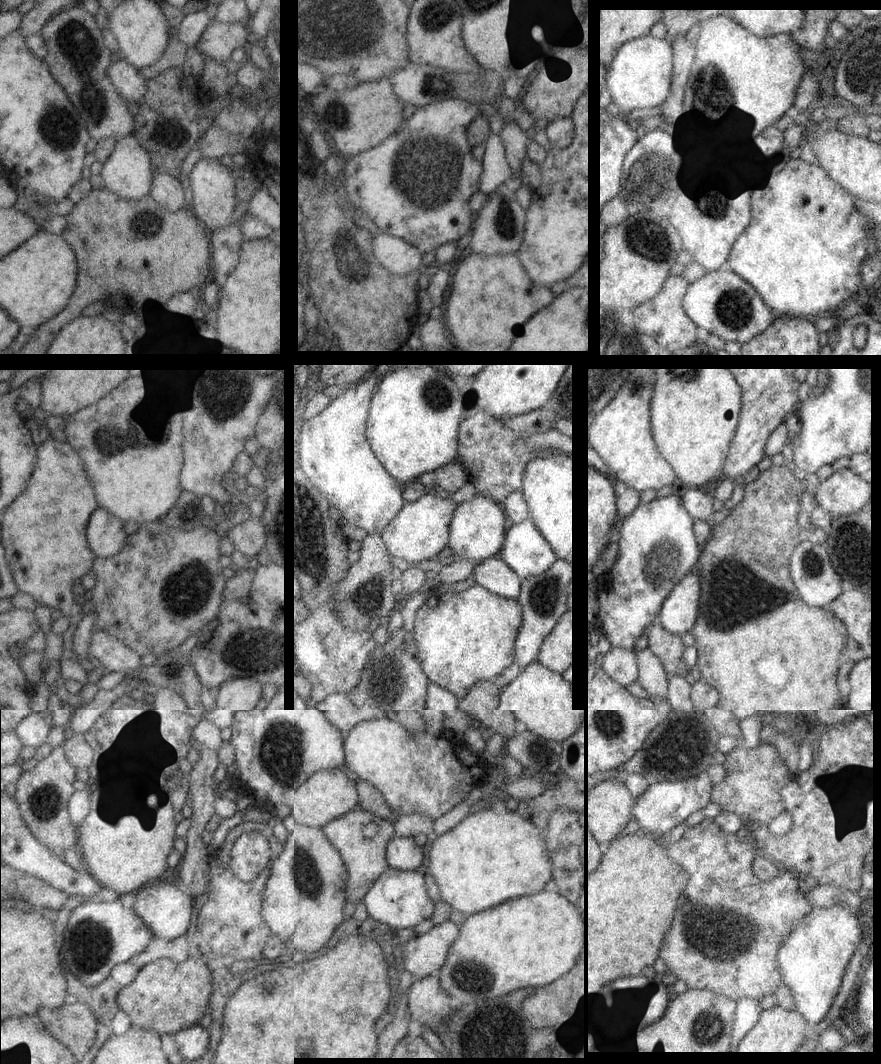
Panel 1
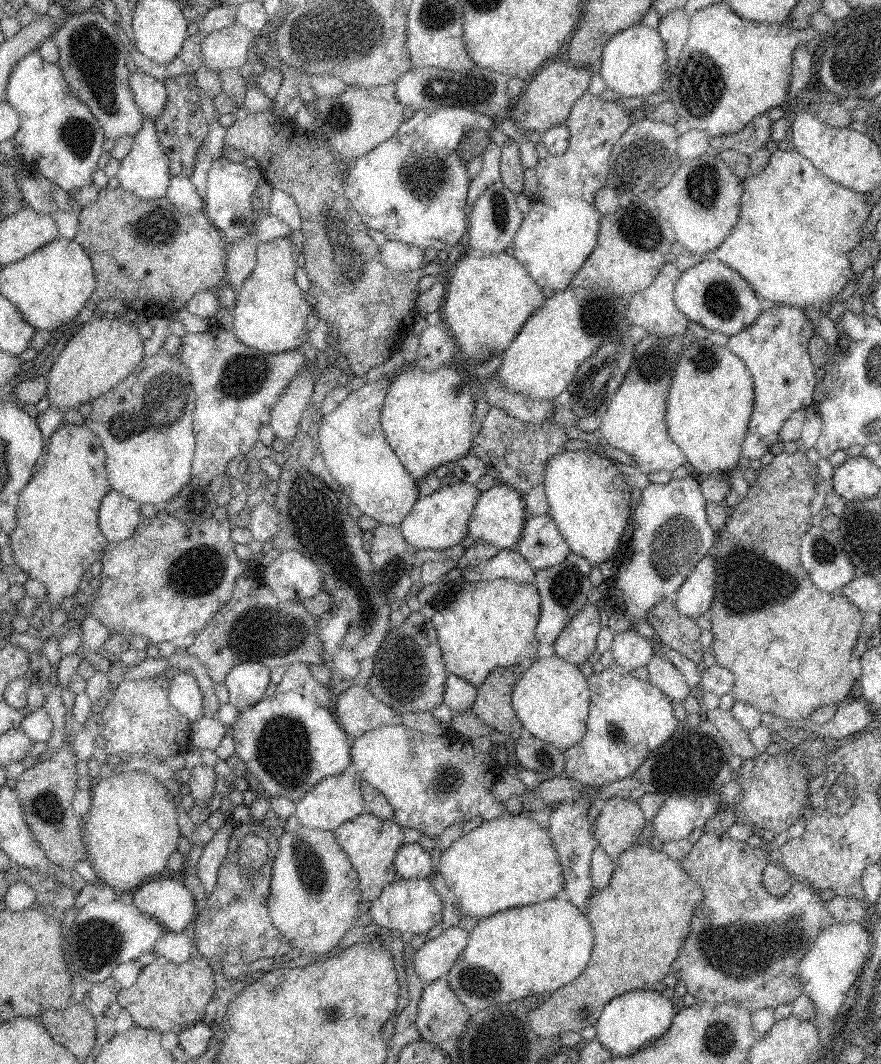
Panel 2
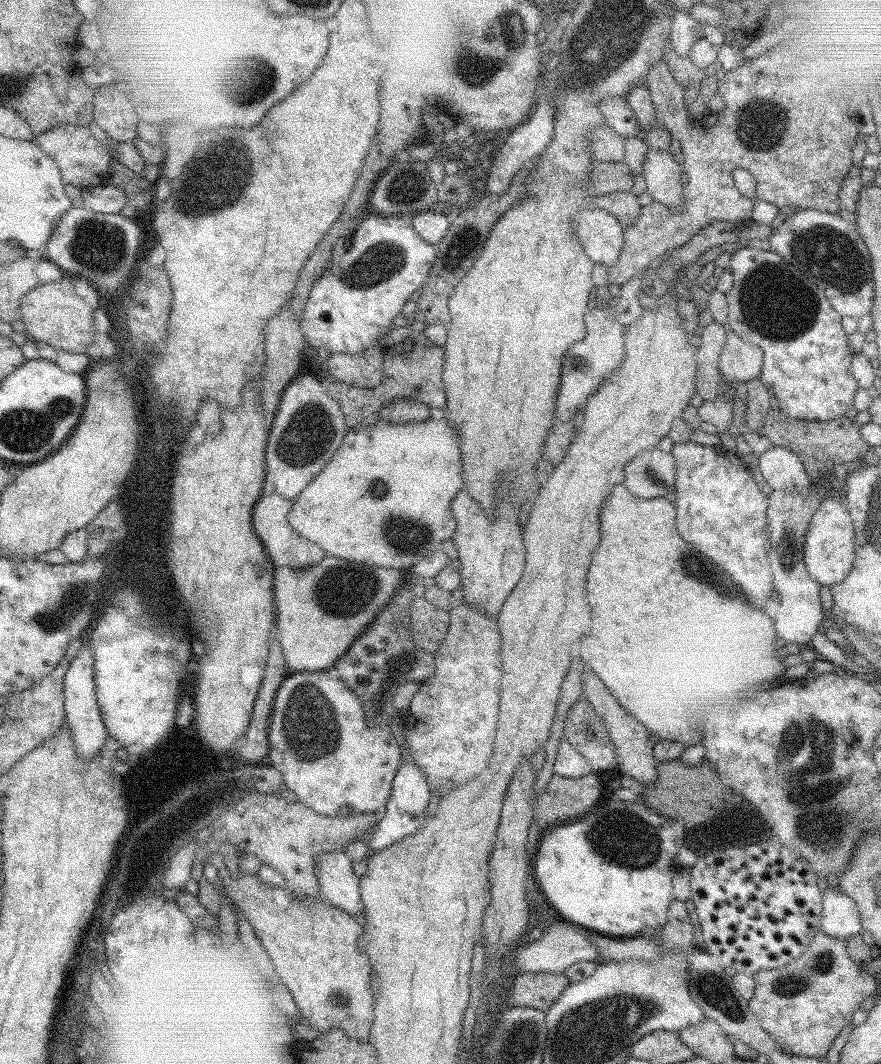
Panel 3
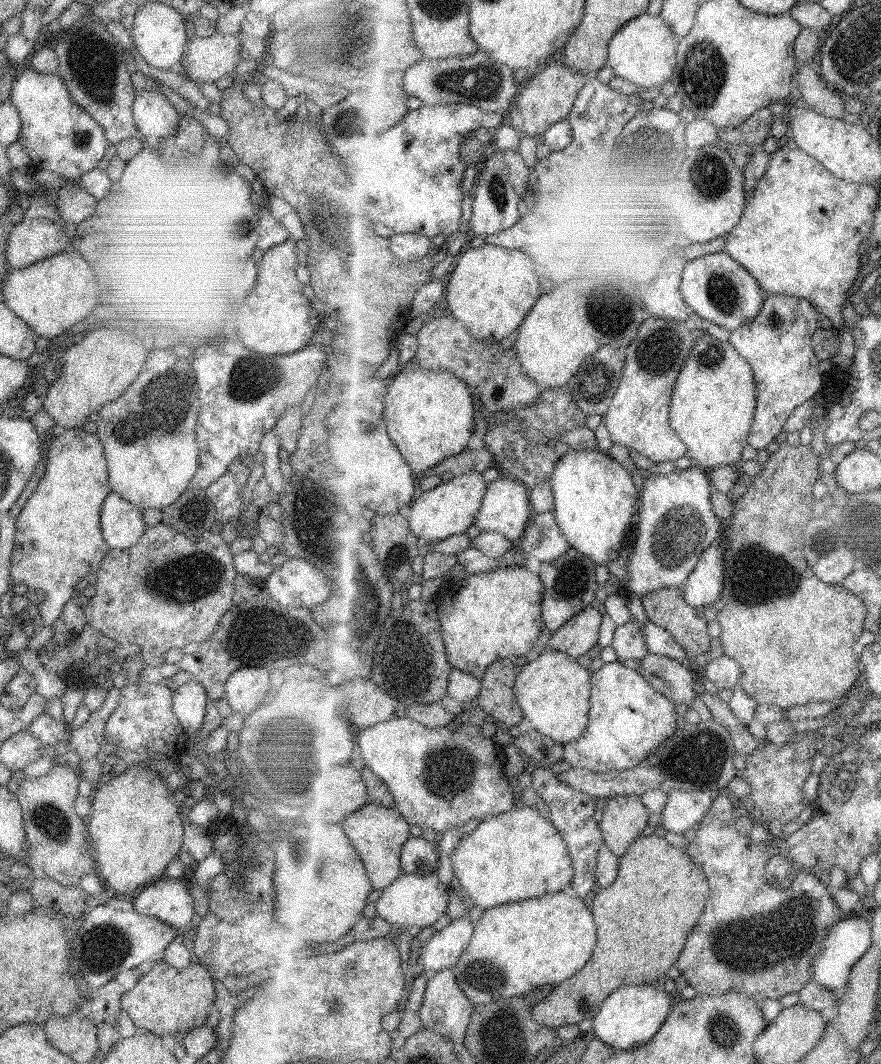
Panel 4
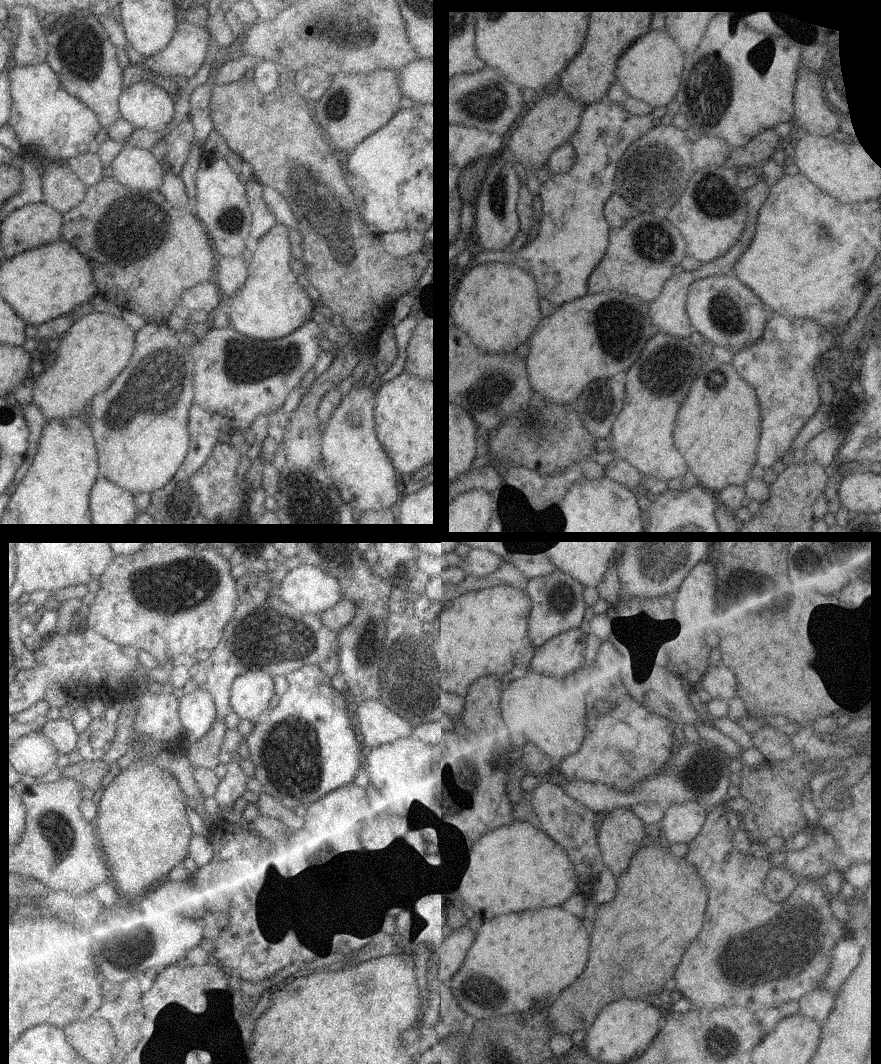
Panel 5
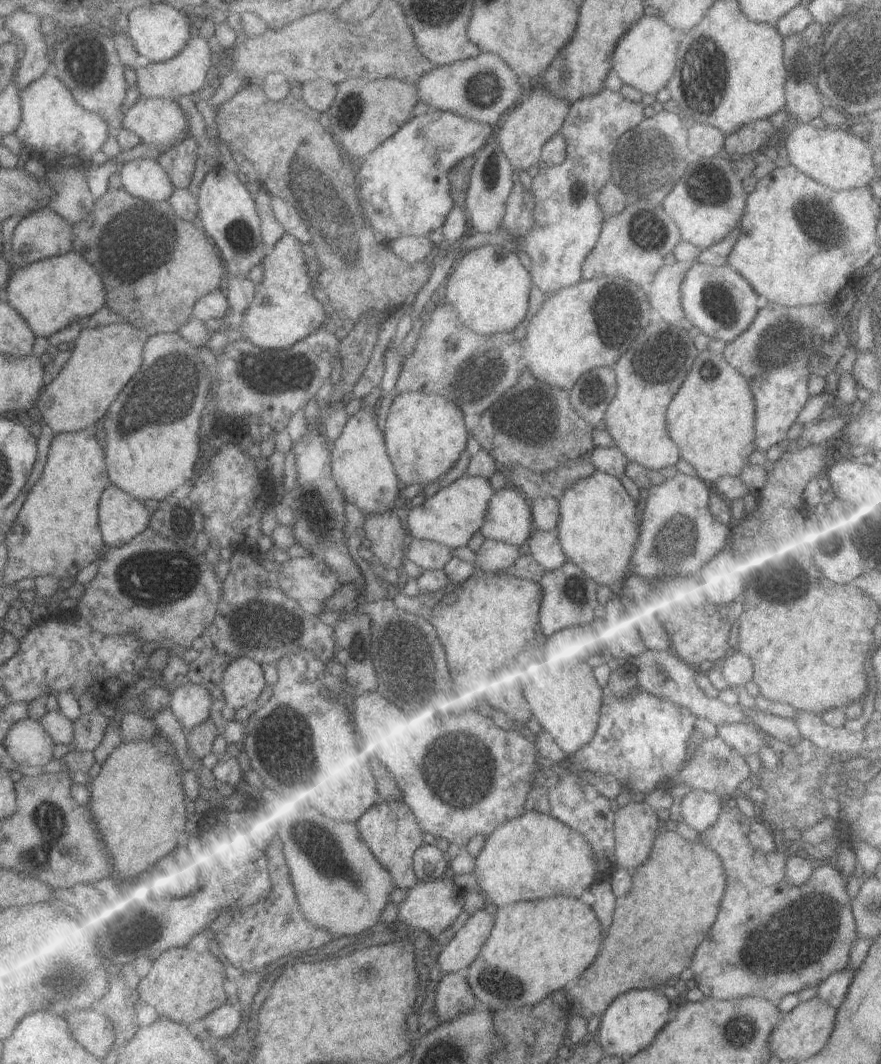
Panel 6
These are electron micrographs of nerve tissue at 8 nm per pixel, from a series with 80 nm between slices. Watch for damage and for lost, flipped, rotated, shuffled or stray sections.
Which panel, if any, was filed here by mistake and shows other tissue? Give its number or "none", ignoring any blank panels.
3

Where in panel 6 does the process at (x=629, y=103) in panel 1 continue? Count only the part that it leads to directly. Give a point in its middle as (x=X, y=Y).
(x=644, y=59)

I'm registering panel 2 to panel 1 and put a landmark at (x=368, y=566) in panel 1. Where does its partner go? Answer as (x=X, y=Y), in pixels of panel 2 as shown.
(x=384, y=556)

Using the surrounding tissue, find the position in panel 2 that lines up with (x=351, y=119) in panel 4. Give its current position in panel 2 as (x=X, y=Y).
(x=349, y=112)

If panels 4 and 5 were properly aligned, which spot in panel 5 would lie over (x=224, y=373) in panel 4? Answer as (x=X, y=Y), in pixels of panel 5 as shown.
(x=212, y=360)

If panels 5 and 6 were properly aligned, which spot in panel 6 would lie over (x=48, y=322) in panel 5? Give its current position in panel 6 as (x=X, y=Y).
(x=54, y=332)

